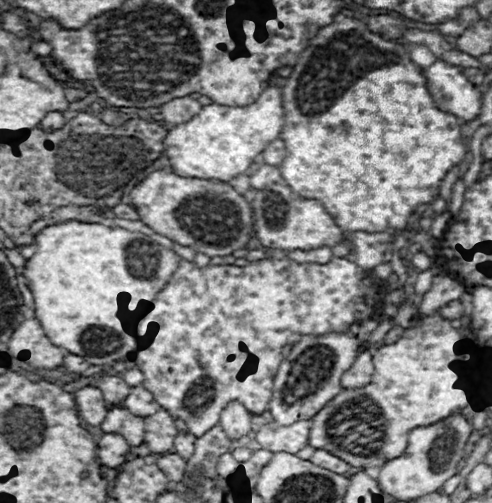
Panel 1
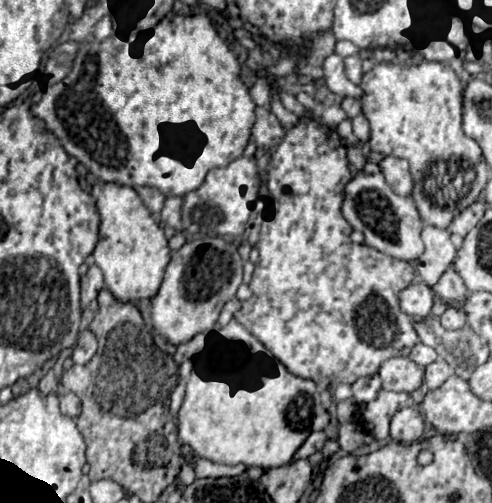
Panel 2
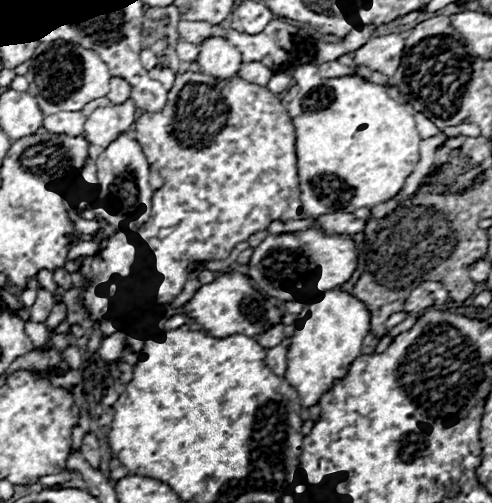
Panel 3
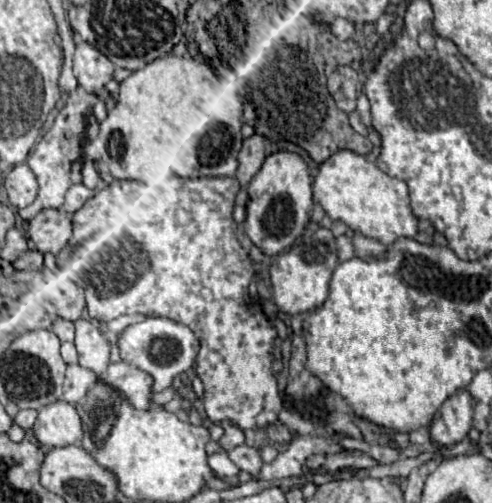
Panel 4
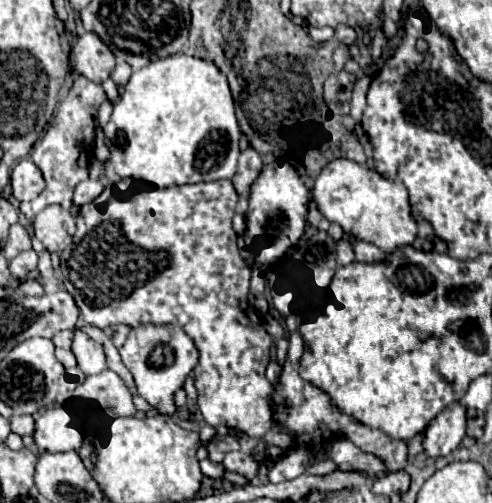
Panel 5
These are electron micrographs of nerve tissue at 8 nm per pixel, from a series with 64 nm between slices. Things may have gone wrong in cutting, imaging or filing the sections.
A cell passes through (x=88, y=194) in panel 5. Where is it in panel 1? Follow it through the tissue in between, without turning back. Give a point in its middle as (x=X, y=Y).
(x=141, y=401)

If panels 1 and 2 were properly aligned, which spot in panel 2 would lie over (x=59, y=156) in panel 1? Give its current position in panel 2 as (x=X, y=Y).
(x=110, y=412)

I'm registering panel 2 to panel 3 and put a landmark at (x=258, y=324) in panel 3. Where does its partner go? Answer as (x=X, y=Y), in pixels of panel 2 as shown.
(x=187, y=207)

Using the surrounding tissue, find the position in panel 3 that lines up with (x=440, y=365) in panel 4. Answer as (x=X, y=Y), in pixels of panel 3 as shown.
(x=186, y=467)

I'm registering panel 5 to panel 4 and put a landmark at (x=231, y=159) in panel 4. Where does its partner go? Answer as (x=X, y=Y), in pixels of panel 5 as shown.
(x=227, y=164)

